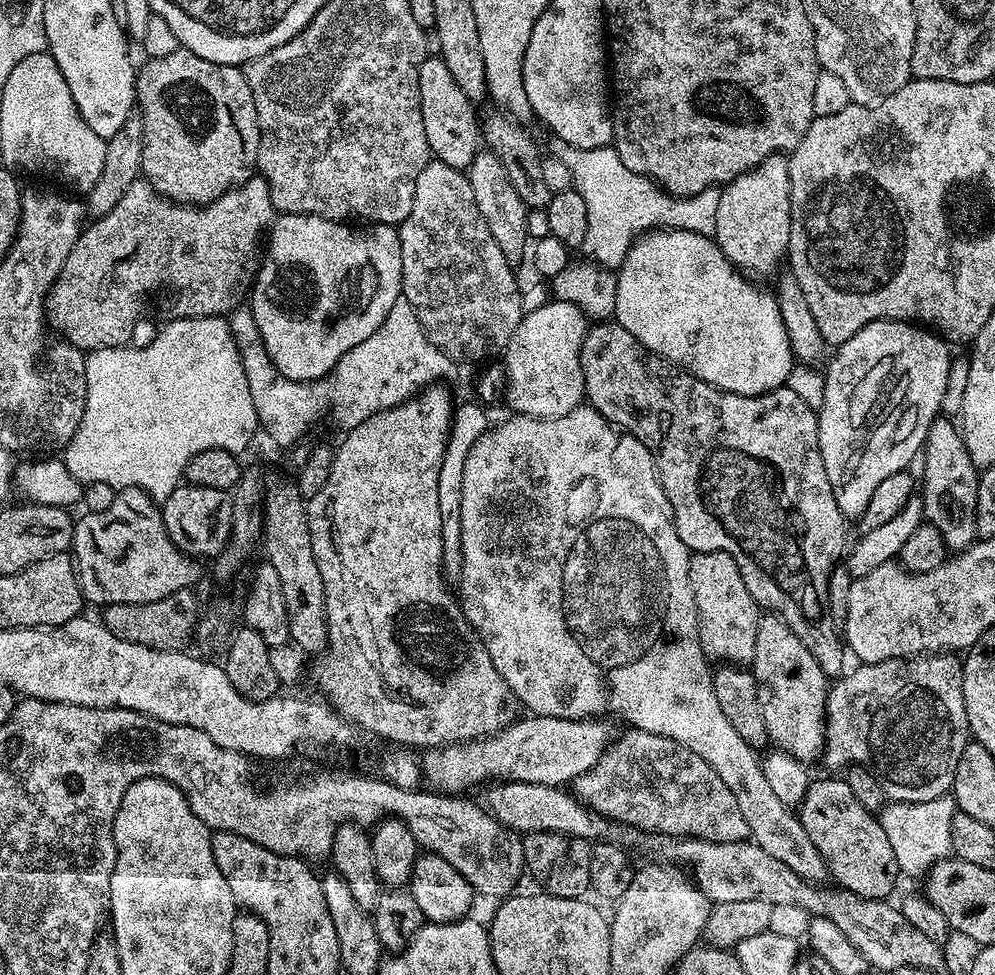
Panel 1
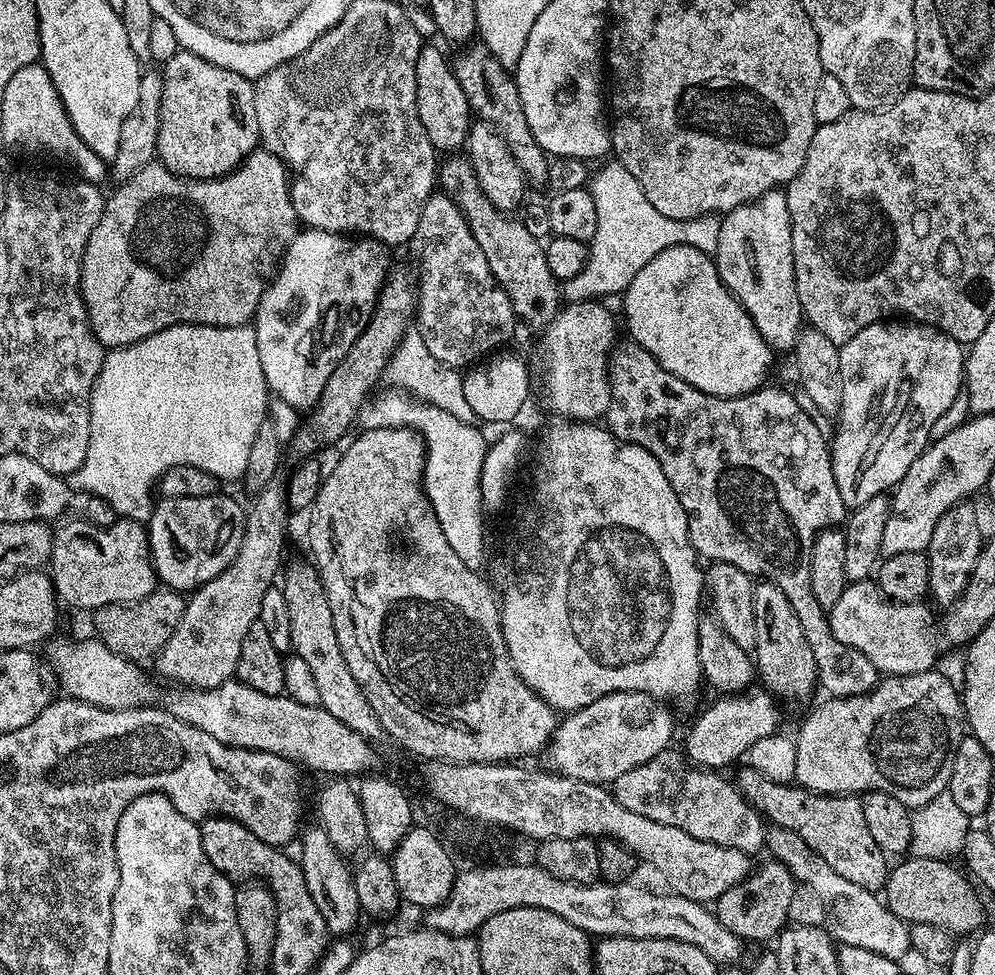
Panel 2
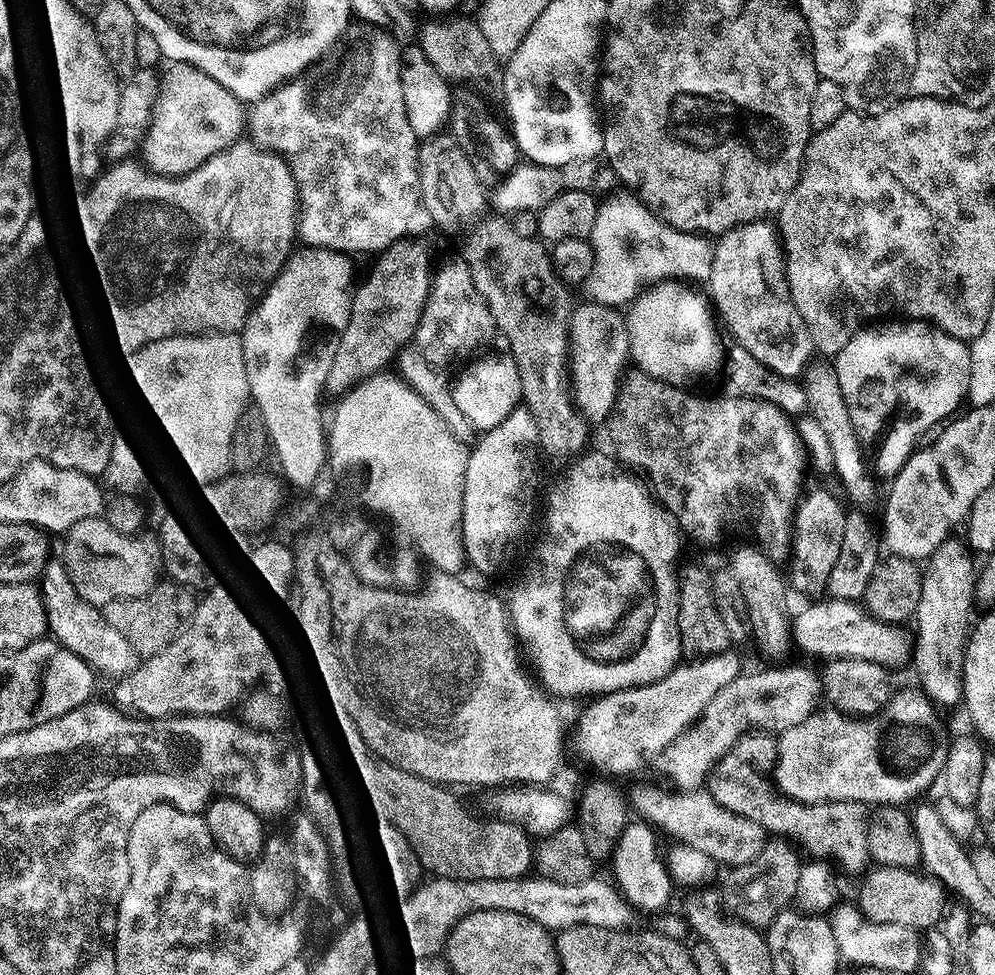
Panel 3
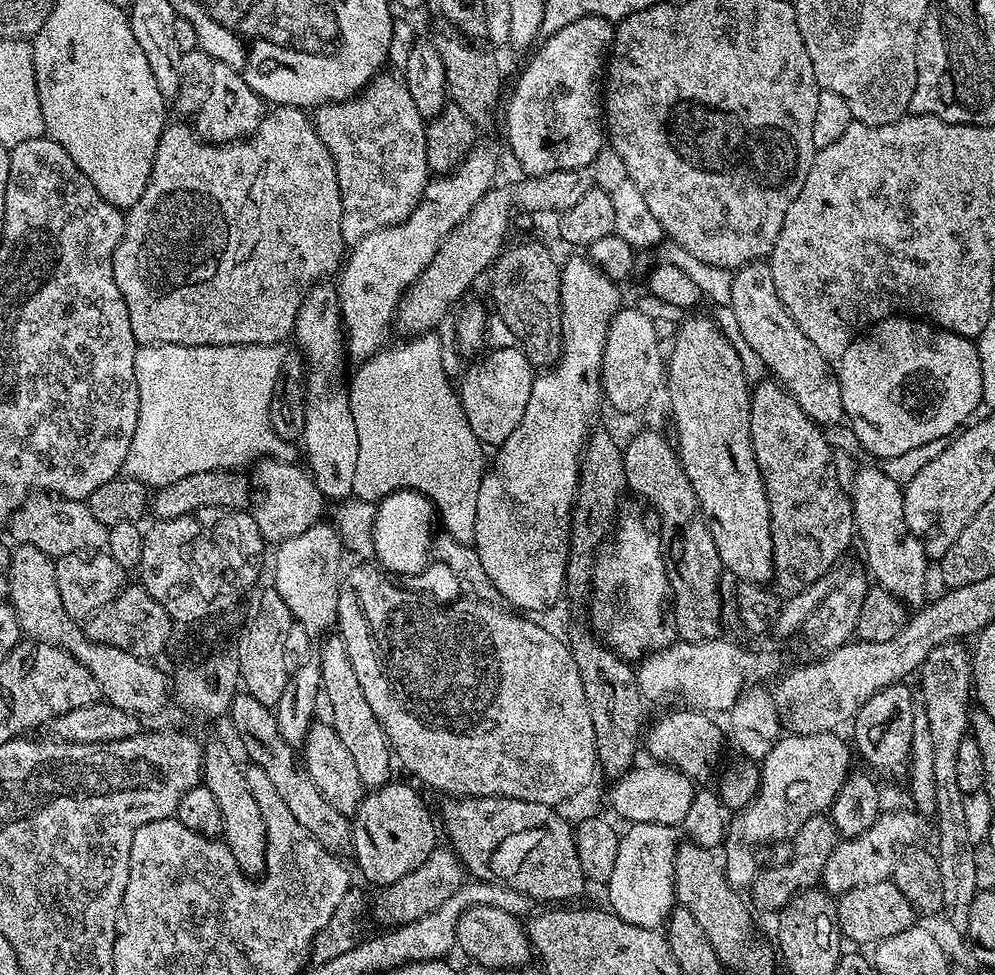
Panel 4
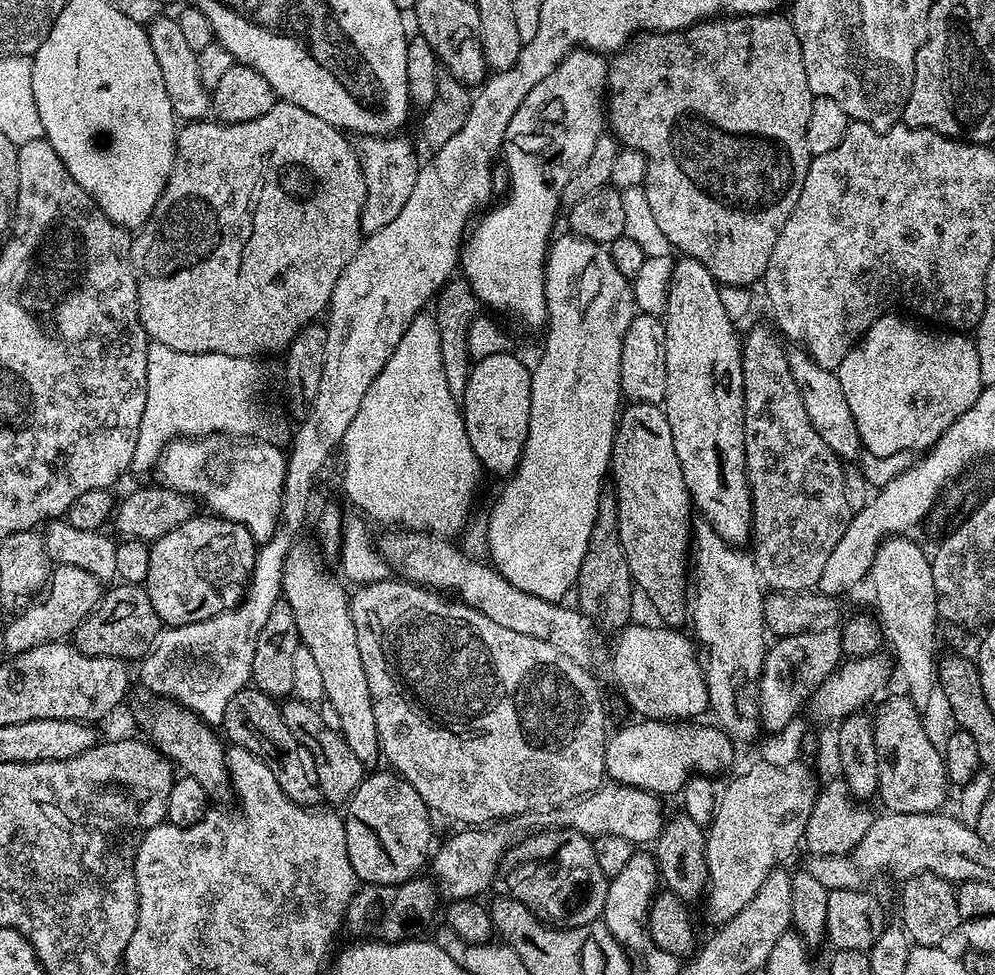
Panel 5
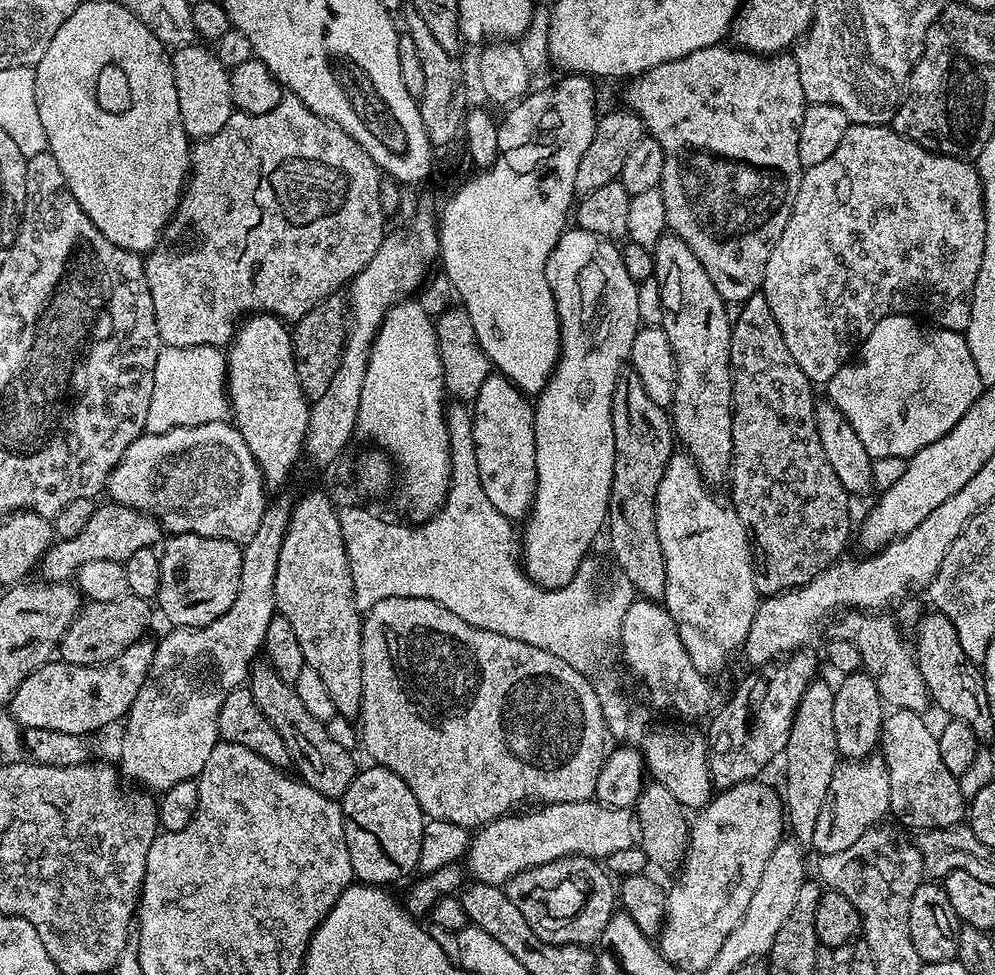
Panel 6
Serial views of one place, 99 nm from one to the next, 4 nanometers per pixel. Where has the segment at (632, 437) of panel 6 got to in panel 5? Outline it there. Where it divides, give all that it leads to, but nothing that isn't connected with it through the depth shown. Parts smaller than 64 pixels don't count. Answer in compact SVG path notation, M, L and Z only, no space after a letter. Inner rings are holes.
M629 403L619 413L614 442L610 447L610 484L613 484L611 487L616 498L618 542L622 542L622 554L626 554L626 566L632 575L633 585L639 595L641 592L652 603L658 618L656 620L661 625L679 629L680 623L683 620L685 623L690 616L690 600L686 595L686 553L690 548L694 527L693 521L688 519L694 516L694 506L682 478L678 454L674 454L674 434L670 434L670 422L663 407L660 404Z

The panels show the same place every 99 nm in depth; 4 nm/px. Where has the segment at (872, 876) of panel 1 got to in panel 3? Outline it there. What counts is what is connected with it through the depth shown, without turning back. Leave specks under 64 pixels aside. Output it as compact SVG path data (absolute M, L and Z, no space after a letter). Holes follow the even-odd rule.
M739 752L728 753L716 764L710 778L710 791L724 808L758 822L764 827L765 833L772 835L773 832L774 835L780 836L776 838L797 840L797 842L792 841L797 845L805 844L816 855L813 857L821 861L837 860L838 863L845 864L852 872L862 871L863 873L869 867L870 812L858 800L822 802L821 804L803 804L792 800L777 789L767 773L758 771Z

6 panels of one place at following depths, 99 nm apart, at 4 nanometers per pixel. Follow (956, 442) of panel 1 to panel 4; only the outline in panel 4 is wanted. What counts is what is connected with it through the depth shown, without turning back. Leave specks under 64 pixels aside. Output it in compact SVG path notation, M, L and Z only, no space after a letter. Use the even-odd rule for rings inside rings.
M951 642L940 644L931 650L929 656L918 671L920 678L920 692L922 702L926 706L926 719L930 722L930 738L934 738L934 794L936 795L936 814L934 823L940 831L940 852L938 859L942 874L942 902L943 911L948 911L948 920L960 931L967 933L968 919L970 918L970 906L974 902L978 891L976 885L976 848L972 845L973 833L968 830L963 802L966 793L962 786L958 786L958 746L966 742L970 729L968 726L968 713L970 703L974 696L974 685L972 683L972 657L969 649L963 648L963 643Z

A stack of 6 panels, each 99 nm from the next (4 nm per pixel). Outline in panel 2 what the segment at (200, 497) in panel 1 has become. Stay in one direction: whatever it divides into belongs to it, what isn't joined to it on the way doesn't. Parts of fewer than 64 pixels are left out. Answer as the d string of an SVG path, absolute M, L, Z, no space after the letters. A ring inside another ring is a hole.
M224 495L161 499L152 517L146 520L152 566L165 589L191 594L210 578L218 578L238 554L246 512L243 507L240 509L238 501Z

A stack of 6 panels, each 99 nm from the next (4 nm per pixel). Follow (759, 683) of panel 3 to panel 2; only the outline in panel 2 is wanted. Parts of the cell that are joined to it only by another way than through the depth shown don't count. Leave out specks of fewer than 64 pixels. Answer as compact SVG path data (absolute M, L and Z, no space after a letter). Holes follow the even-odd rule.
M753 686L739 694L724 694L716 700L692 725L688 728L688 737L682 745L683 751L686 753L687 759L693 765L709 770L724 770L727 764L732 764L736 759L743 757L750 750L750 746L754 746L754 742L758 742L758 738L766 738L773 735L779 728L780 714L776 706L775 697L763 686Z

